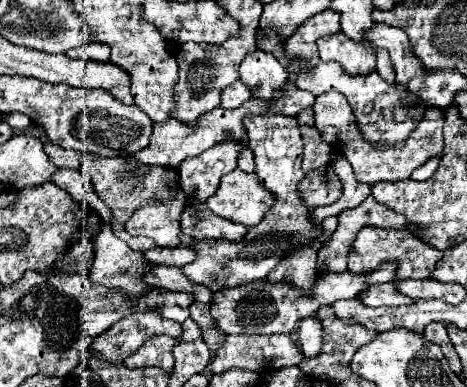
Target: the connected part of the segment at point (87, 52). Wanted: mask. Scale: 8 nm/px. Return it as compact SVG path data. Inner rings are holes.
M89 42L79 48L73 48L67 52L69 58L79 58L79 60L99 60L107 62L109 60L109 46L103 42Z

